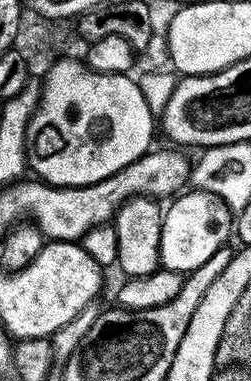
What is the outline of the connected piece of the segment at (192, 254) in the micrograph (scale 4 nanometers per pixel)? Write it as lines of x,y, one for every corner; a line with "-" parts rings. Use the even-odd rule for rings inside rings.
198,190
184,191
168,204
171,205
166,205
163,213
159,262
162,267
186,274
205,266
210,256
228,243
227,235
230,237
233,232
233,213
221,198

